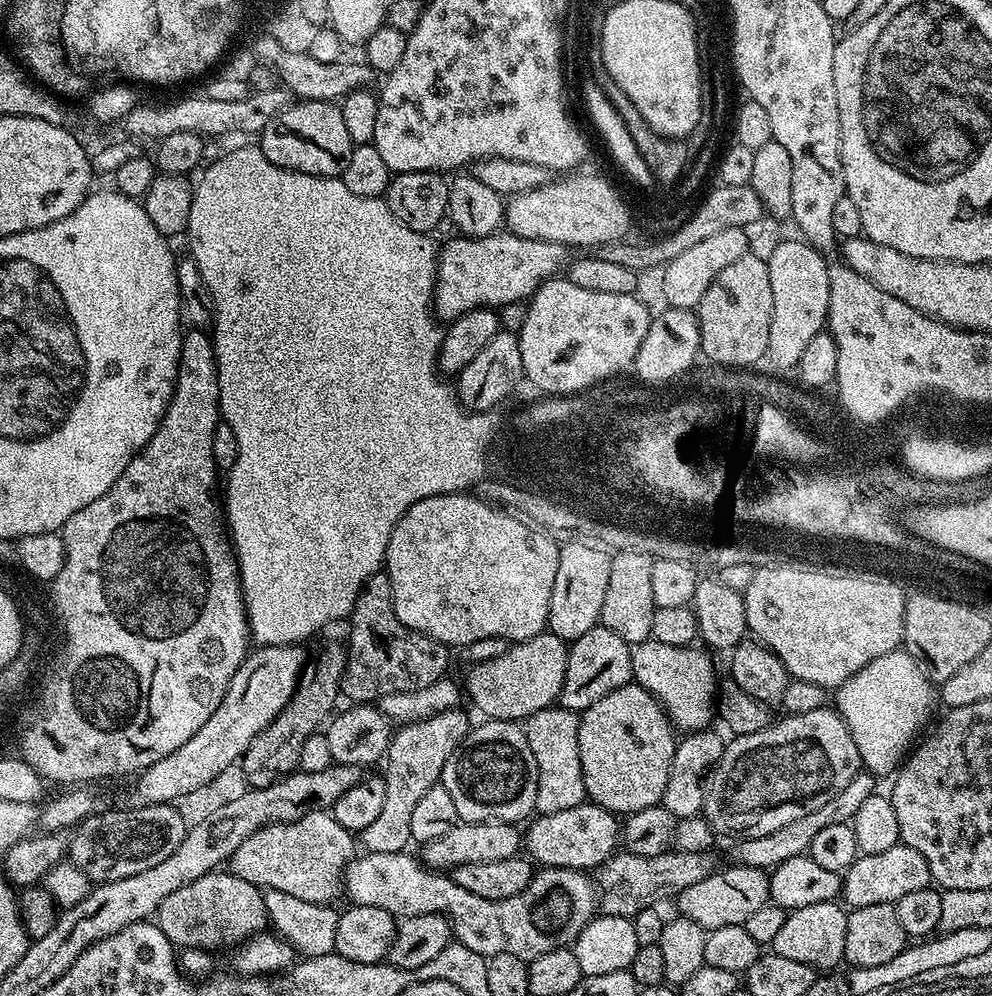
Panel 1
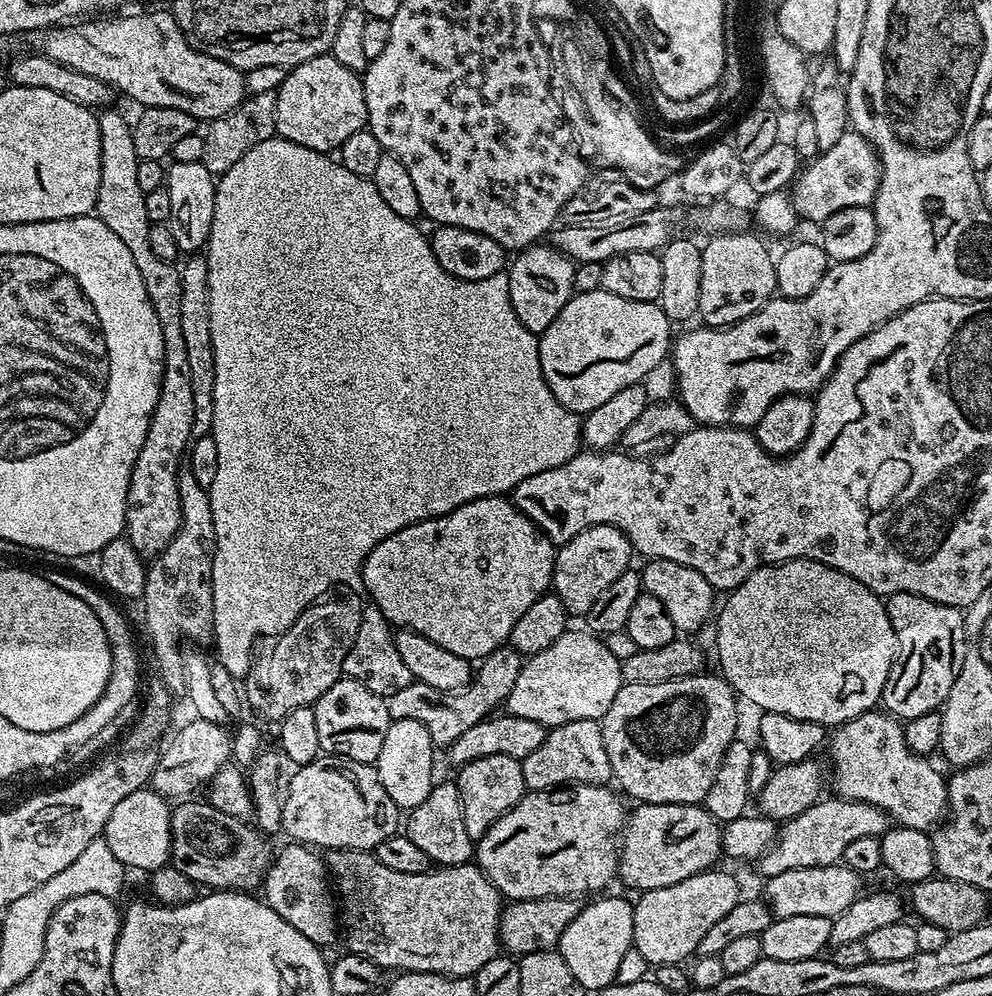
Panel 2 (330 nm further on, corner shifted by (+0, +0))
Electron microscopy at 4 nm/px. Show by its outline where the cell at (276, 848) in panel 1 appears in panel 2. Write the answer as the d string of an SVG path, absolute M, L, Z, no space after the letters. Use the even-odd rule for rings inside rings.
M342 848L327 853L326 865L327 871L335 879L336 876L340 879L340 892L338 888L338 920L342 925L342 940L344 938L345 942L348 943L347 951L351 955L366 958L378 965L381 970L396 968L395 971L397 973L433 972L439 976L466 976L469 978L475 977L476 972L482 970L482 966L486 966L486 962L490 962L490 958L501 955L500 914L502 911L502 897L498 889L486 878L484 871L475 863L449 864L437 867L435 870L423 872L422 874L401 874L398 870L390 870L390 866L382 866L382 862L378 862L371 851L359 852L353 848Z

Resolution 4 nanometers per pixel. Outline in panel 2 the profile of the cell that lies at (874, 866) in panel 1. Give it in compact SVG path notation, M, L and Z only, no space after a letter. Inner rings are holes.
M840 862L817 868L786 870L786 874L767 877L765 884L768 885L765 886L763 895L776 918L794 918L794 914L834 917L842 914L842 910L846 910L846 906L850 906L850 902L854 902L862 892L862 877Z

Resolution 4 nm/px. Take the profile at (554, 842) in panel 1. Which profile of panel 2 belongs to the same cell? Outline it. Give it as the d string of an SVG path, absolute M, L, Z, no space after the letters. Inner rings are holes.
M642 804L635 805L636 813L625 819L618 841L618 880L628 888L640 892L658 890L662 886L674 886L674 882L686 882L694 874L707 872L716 859L721 859L720 833L722 825L706 809L698 804Z

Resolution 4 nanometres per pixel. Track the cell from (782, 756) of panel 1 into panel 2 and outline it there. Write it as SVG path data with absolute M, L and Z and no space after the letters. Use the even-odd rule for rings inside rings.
M883 711L864 712L858 718L839 725L831 733L828 752L832 755L830 788L841 800L857 800L870 806L878 806L901 828L913 828L919 832L935 829L945 819L948 810L948 781L927 756L918 756L906 746L904 724L895 716Z

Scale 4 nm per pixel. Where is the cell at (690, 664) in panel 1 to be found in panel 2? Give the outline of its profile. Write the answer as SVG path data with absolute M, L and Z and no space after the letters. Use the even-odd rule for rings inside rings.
M583 631L564 632L554 646L546 646L546 650L527 657L521 663L518 682L514 682L514 690L510 690L506 701L507 715L530 718L547 729L575 720L600 720L604 717L622 683L621 661L610 654L599 635Z

